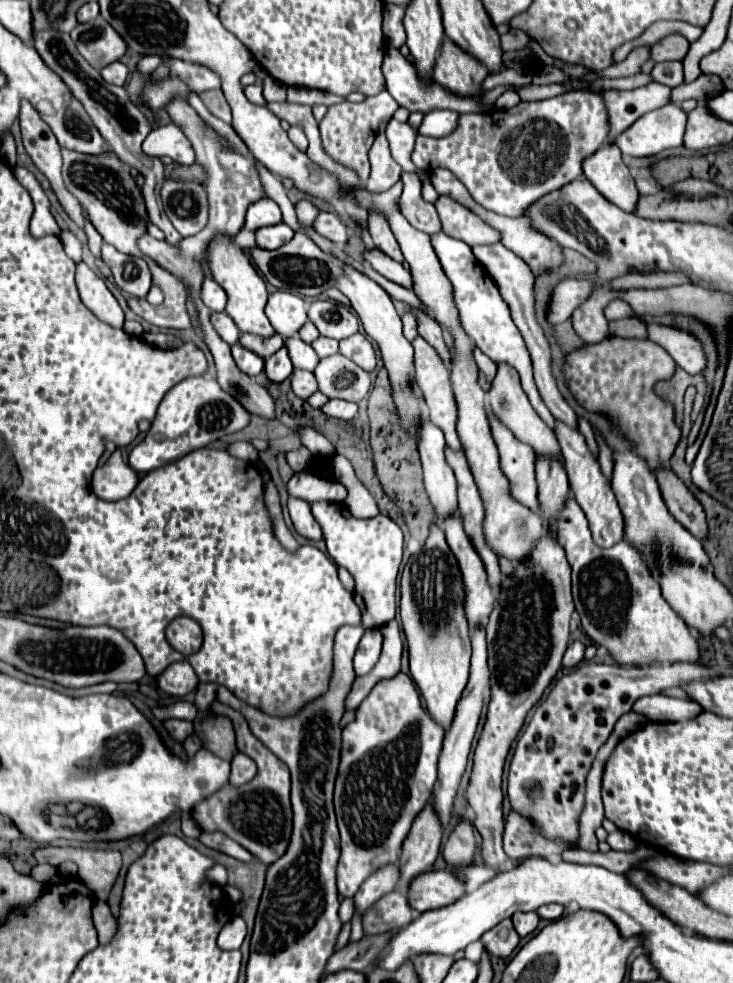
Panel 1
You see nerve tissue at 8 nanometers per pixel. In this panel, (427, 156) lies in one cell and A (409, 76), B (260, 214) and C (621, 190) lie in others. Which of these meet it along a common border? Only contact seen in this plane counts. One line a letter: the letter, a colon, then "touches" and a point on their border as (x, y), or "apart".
A: touches (471, 112)
B: apart
C: touches (589, 156)

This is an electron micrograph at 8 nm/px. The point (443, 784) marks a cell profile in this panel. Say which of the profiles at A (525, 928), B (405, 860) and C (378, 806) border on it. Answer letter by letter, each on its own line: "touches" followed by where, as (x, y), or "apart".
A: apart
B: touches (436, 814)
C: touches (436, 765)

